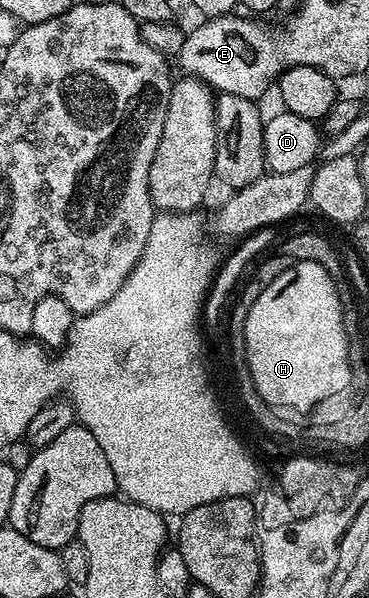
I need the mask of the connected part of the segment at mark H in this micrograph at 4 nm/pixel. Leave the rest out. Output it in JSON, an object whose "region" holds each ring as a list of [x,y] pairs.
{"region":[[[296,261],[292,267],[288,267],[288,271],[284,271],[284,275],[276,275],[276,279],[272,279],[272,283],[268,283],[261,292],[256,303],[252,304],[248,313],[247,322],[244,323],[244,329],[240,333],[241,340],[246,346],[246,365],[250,370],[250,379],[254,384],[255,390],[260,397],[300,397],[300,403],[306,403],[306,397],[324,397],[330,394],[330,389],[338,387],[338,381],[347,379],[347,348],[340,347],[340,327],[338,326],[338,318],[342,316],[341,307],[342,298],[337,293],[335,281],[328,275],[328,271],[324,271],[324,267],[320,267],[320,263],[312,263],[311,261]]]}

